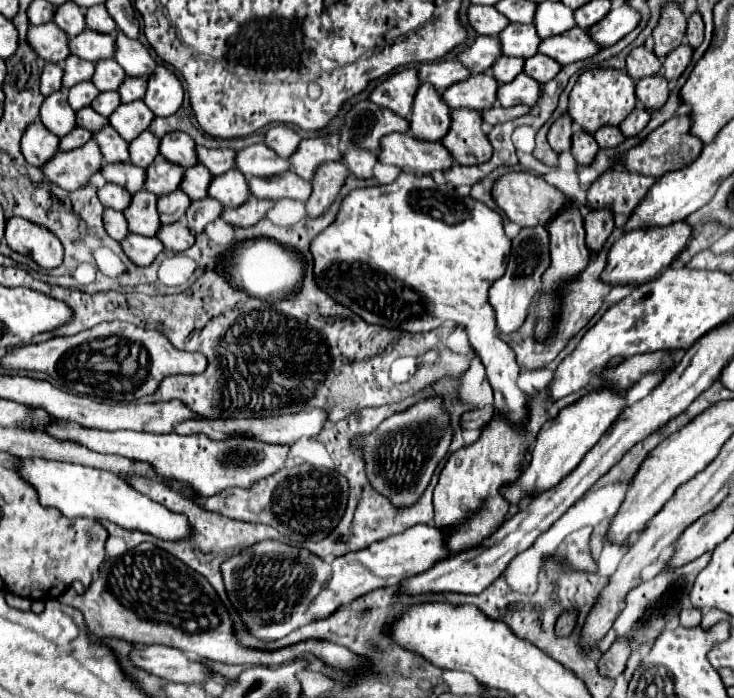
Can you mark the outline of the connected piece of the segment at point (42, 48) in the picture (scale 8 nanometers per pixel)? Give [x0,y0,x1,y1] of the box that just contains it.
[28,22,70,64]

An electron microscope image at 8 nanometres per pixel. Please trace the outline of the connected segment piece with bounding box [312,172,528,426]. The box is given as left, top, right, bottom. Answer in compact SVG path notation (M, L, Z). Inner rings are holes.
M402 172L392 184L352 190L344 198L336 222L314 238L312 256L318 286L370 324L404 332L430 332L444 322L464 326L472 348L486 368L488 382L494 390L496 412L500 412L506 422L522 426L528 418L528 398L516 386L520 366L516 364L514 350L500 340L496 312L488 302L488 290L492 282L504 276L506 256L510 256L511 248L500 212L490 210L470 196L460 196L450 184L436 184L430 176ZM416 304L422 308L422 316L416 316Z

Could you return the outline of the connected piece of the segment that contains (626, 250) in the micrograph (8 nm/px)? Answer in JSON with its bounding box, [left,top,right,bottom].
[602,222,692,284]

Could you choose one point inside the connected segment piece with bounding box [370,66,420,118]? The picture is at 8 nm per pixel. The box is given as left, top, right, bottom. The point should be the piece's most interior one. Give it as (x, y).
(397, 93)

